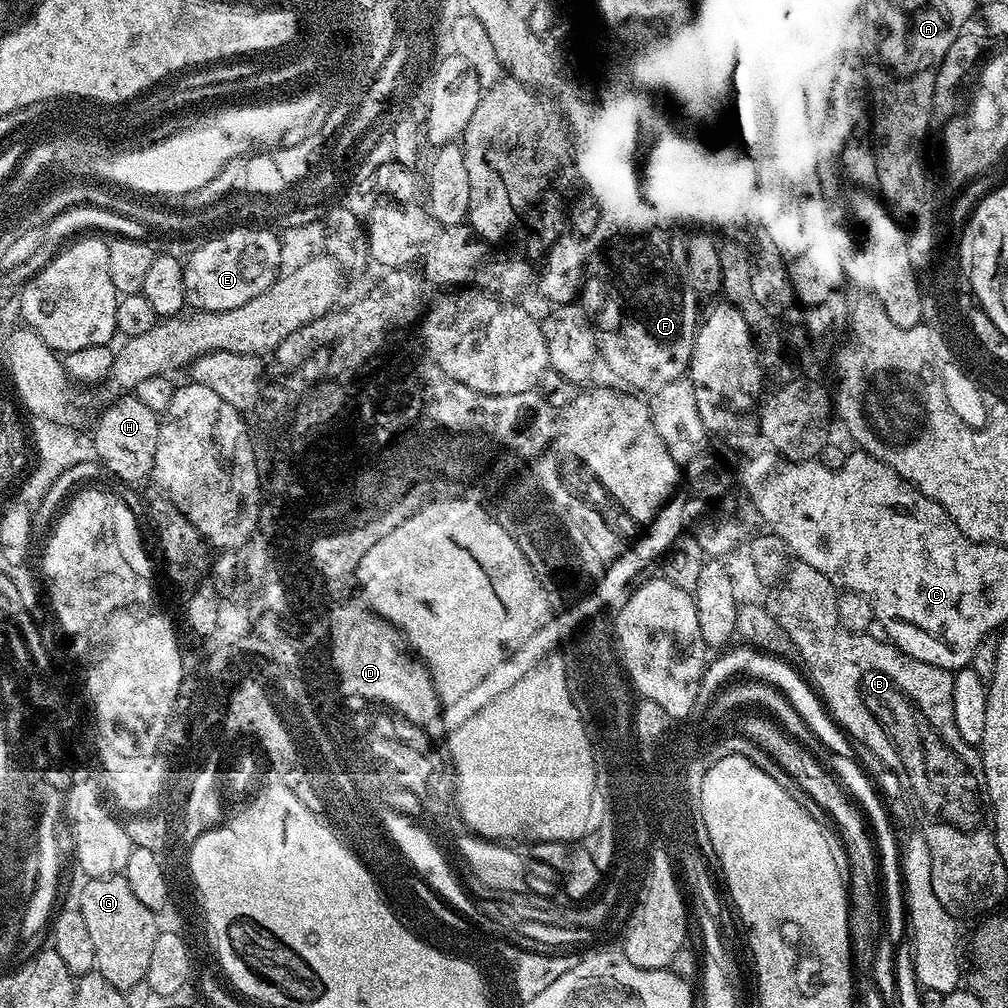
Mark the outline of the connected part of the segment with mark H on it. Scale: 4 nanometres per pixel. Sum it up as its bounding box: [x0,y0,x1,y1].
[90,394,161,484]

